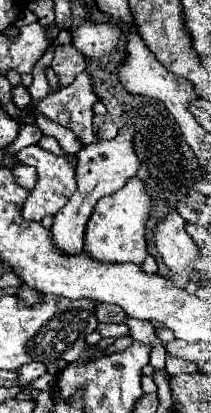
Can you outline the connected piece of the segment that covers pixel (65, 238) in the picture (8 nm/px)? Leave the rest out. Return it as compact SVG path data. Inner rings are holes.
M123 126L117 134L117 138L109 142L93 142L91 146L83 146L77 154L77 190L71 196L71 200L55 214L55 224L51 226L51 234L55 240L55 246L65 254L79 254L83 250L83 238L85 238L85 226L87 220L97 204L99 198L117 192L121 186L127 184L131 176L139 170L139 158L135 158L135 146L131 146L131 126Z

